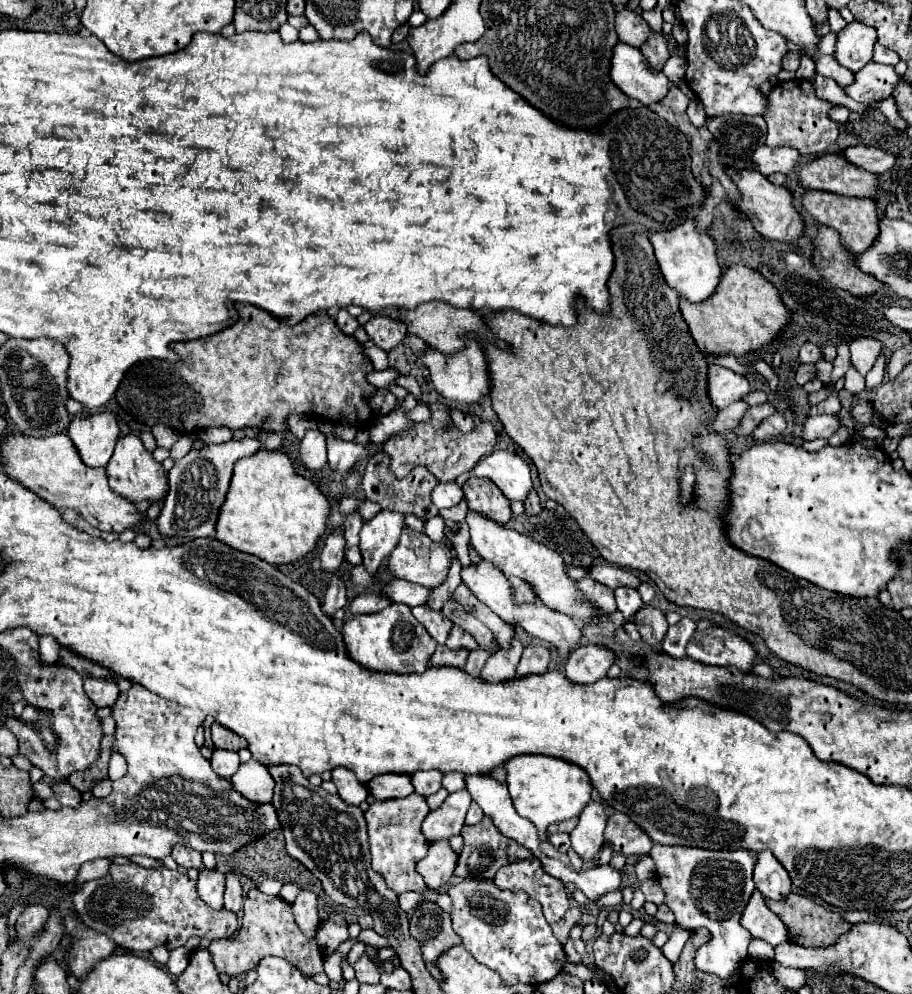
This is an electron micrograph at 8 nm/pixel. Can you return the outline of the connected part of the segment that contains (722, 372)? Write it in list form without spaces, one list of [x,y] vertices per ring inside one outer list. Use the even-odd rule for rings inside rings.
[[[716,364],[708,366],[708,398],[712,400],[712,406],[726,408],[748,392],[750,384],[744,376]]]

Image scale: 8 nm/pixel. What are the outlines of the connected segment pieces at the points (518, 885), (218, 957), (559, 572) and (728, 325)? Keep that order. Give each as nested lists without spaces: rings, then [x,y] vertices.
[[[536,858],[516,860],[496,872],[494,884],[502,890],[524,890],[528,896],[536,898],[542,904],[542,910],[548,924],[558,922],[568,910],[566,886],[548,876]]]
[[[252,888],[248,892],[248,898],[244,900],[244,916],[238,932],[228,940],[212,942],[208,946],[208,952],[212,956],[216,970],[220,974],[222,972],[228,974],[230,978],[254,970],[264,956],[280,956],[290,964],[294,964],[296,968],[300,968],[300,972],[304,972],[304,976],[310,978],[320,974],[324,964],[324,956],[316,946],[316,938],[308,940],[296,926],[292,916],[292,906],[284,902],[280,896],[266,896],[256,888]]]
[[[474,510],[466,512],[466,522],[470,528],[470,544],[484,560],[490,560],[492,564],[496,564],[506,576],[518,576],[518,578],[526,580],[528,584],[532,584],[538,600],[544,606],[568,614],[578,624],[596,622],[598,610],[584,598],[584,594],[578,590],[578,584],[566,576],[566,564],[558,552],[554,552],[554,550],[538,544],[536,540],[522,536],[520,532],[506,528],[482,514],[476,514]]]
[[[744,264],[724,268],[720,284],[708,300],[692,304],[680,296],[680,312],[700,352],[716,356],[734,354],[736,358],[766,348],[778,336],[778,330],[786,326],[790,316],[778,296],[778,290],[762,274]]]

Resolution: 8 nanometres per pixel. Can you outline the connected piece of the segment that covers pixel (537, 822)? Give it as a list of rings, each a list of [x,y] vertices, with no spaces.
[[[524,754],[506,760],[504,770],[506,770],[506,786],[510,790],[516,812],[528,818],[538,828],[542,838],[546,838],[548,824],[578,816],[592,798],[592,784],[588,774],[580,770],[576,764],[568,764],[558,758]]]

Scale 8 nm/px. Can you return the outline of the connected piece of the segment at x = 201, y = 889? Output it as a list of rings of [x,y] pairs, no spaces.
[[[202,870],[198,876],[198,896],[214,910],[222,910],[222,894],[224,894],[224,874],[218,870]]]

